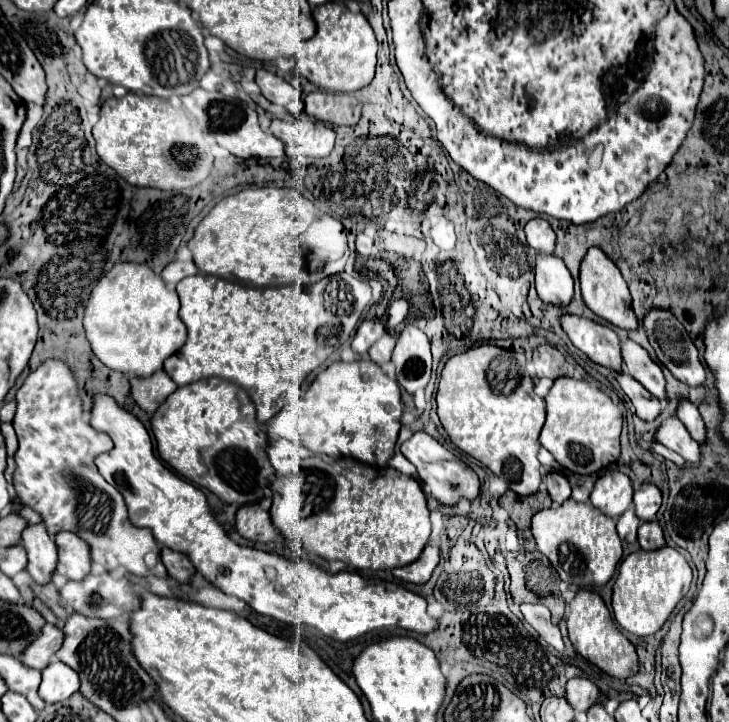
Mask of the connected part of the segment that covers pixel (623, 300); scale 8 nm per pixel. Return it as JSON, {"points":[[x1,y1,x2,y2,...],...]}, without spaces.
{"points":[[590,248,586,258,582,260,580,286,582,286,582,298,594,314,598,314,600,318,604,318,610,324,624,328,624,330,636,330,638,328,638,318,632,310,632,298,630,298,626,280,622,278,622,274,614,266,614,262,608,256,604,256,604,252,600,248]]}

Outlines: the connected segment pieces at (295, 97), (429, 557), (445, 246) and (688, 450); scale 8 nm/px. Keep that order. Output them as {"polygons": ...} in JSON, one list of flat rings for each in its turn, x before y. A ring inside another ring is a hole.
{"polygons":[[[258,70,256,72,256,84,260,86,262,94,278,106,284,106,292,116,300,118,304,114,304,102,302,102,302,94,288,84,284,78,266,72,266,70]],[[428,544,420,558,408,566,402,566,402,568,396,568,392,574,404,582,412,582,412,584,424,584,430,580,434,568,438,564,438,548]],[[442,218,440,222,436,222,432,226,432,240,438,248,442,250,452,250,456,244,456,234,454,234,454,226,450,220]],[[668,418,656,432,656,440,666,448,678,452,686,462,700,462,700,444,692,440,690,432,678,418]]]}

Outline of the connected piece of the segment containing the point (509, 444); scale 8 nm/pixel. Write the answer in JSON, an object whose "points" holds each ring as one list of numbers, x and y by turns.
{"points":[[482,344,452,356,436,392,438,416,450,440,466,454,488,466,510,490,520,496,538,492,540,486,540,430,544,426,544,400,532,390,522,354]]}

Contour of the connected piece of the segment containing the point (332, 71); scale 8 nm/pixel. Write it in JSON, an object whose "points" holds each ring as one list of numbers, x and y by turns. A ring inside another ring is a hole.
{"points":[[326,2,314,8,316,34,304,42,302,50,294,56,298,72,320,90,330,92,356,92,368,86,376,70,378,42,364,14,354,14,346,6]]}

